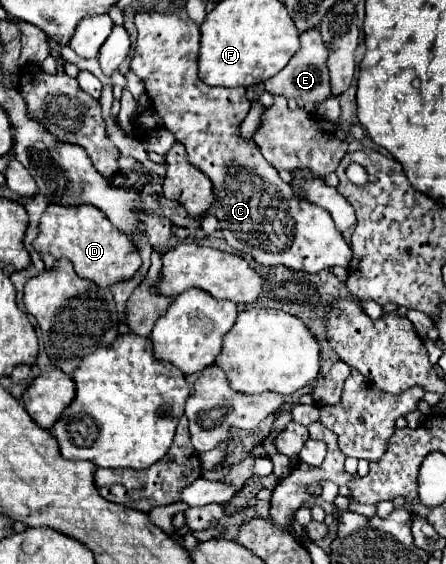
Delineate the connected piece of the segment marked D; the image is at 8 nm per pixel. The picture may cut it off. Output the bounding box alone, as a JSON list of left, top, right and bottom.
[33,204,141,288]

